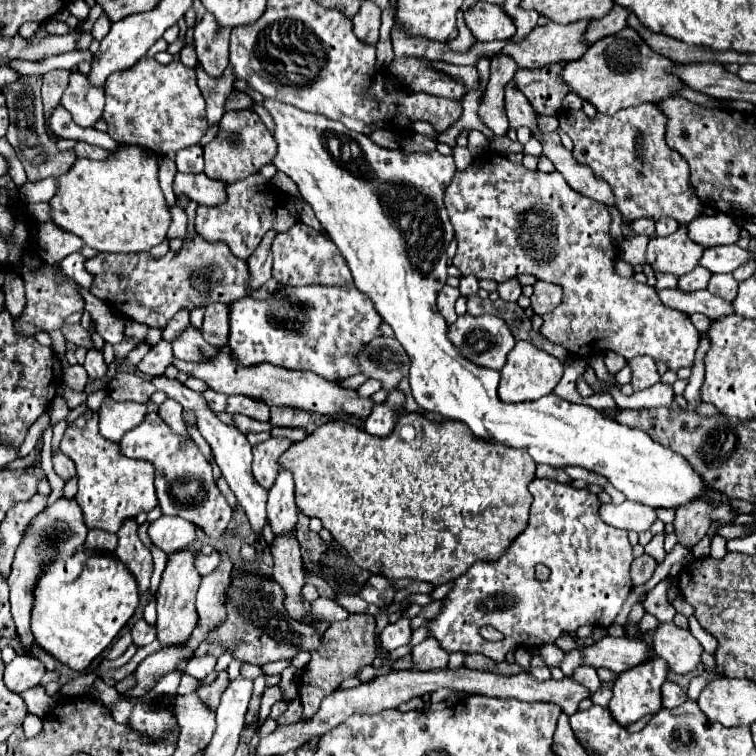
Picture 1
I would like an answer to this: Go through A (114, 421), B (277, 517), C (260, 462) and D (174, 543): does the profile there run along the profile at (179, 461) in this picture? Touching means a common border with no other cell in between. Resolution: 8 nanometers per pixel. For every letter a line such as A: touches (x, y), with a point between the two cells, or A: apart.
A: touches (133, 426)
B: apart
C: apart
D: touches (183, 519)

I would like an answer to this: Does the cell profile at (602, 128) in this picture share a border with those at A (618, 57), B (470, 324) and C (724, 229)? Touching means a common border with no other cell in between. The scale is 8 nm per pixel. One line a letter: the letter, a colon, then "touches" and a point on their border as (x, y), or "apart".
A: touches (624, 108)
B: apart
C: touches (693, 219)

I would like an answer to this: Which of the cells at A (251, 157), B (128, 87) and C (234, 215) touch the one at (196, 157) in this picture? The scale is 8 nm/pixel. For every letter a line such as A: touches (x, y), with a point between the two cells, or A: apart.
A: touches (203, 160)
B: touches (187, 147)
C: apart

